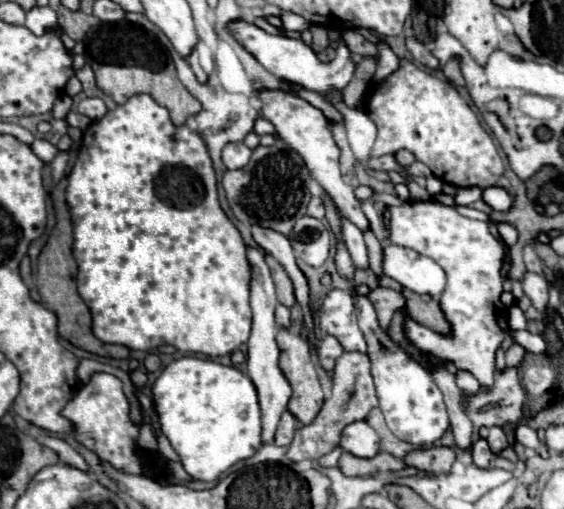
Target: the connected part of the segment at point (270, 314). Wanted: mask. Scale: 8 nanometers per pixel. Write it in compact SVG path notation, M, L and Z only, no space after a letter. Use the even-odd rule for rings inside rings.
M246 246L246 258L250 262L252 268L252 278L250 278L250 306L254 312L252 318L252 334L248 340L248 376L252 380L252 384L256 386L258 392L258 400L260 400L260 410L262 410L262 440L264 442L272 442L274 440L274 432L278 426L278 420L282 416L282 412L288 406L290 400L290 384L284 378L280 366L278 366L278 346L276 346L276 334L278 334L278 326L274 322L274 310L276 310L276 292L274 292L274 282L268 270L268 264L264 262L264 256L258 248L254 246Z

